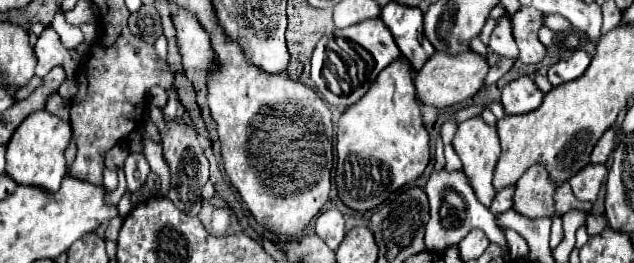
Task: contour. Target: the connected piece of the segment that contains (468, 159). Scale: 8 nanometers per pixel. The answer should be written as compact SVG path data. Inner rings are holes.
M479 116L469 118L469 120L459 124L455 138L453 138L453 148L463 162L463 170L471 180L471 188L475 190L475 196L479 198L479 202L483 202L483 206L489 206L493 196L495 196L495 190L493 190L493 184L491 184L493 168L495 168L499 152L501 152L497 130L493 126L487 126Z

